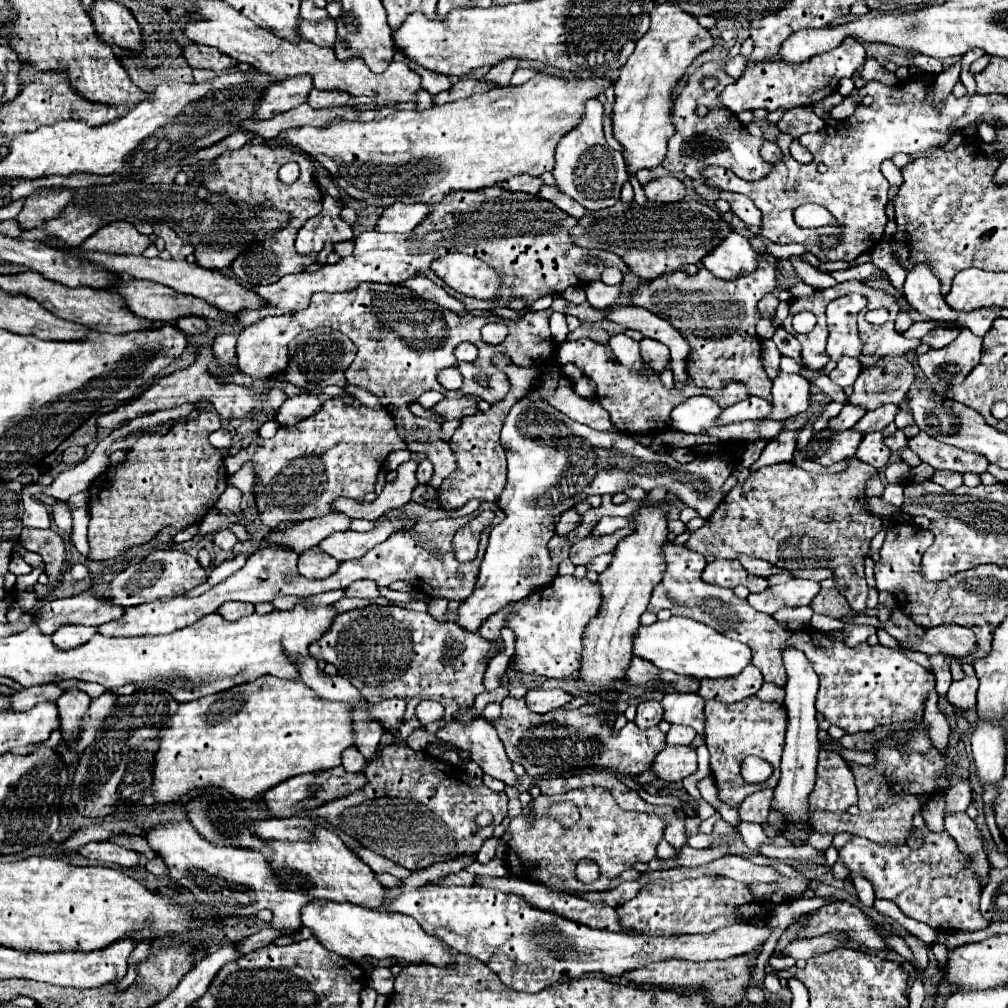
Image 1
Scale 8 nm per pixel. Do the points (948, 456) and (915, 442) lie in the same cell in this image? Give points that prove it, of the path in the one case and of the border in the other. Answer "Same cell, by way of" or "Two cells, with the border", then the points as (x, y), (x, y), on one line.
Same cell, by way of (933, 444)

